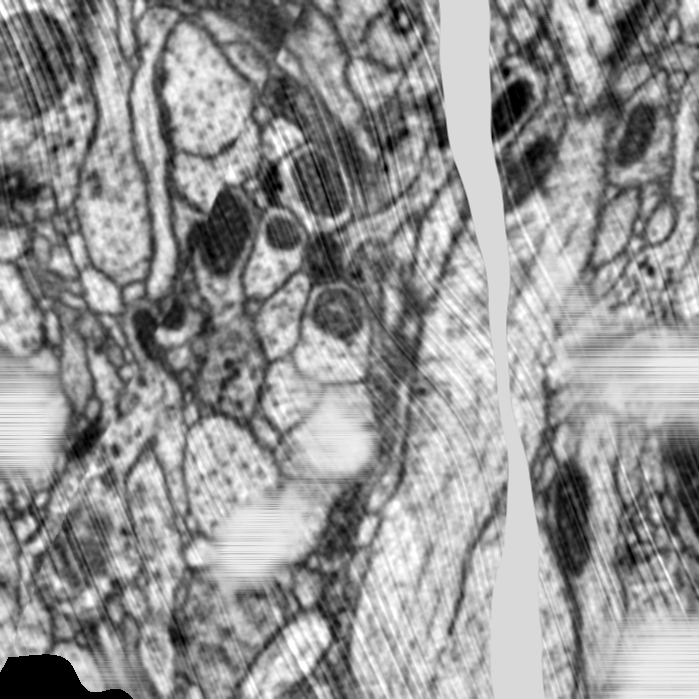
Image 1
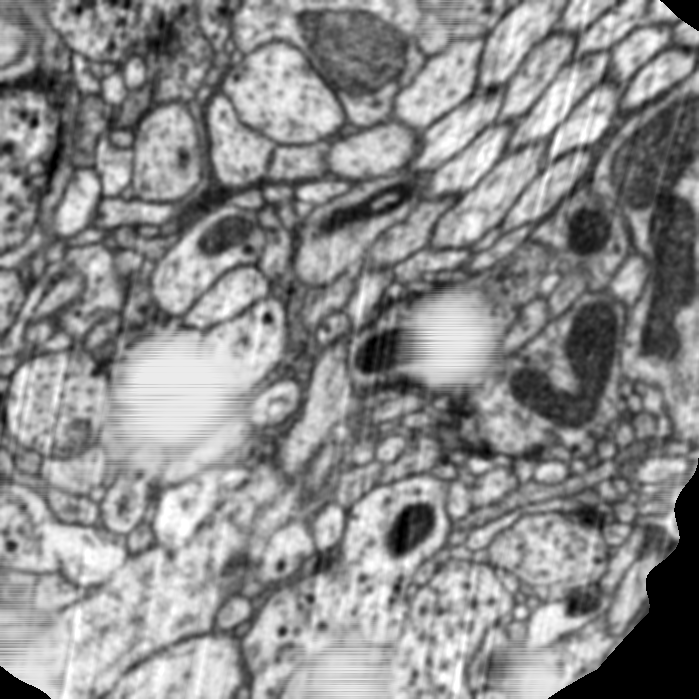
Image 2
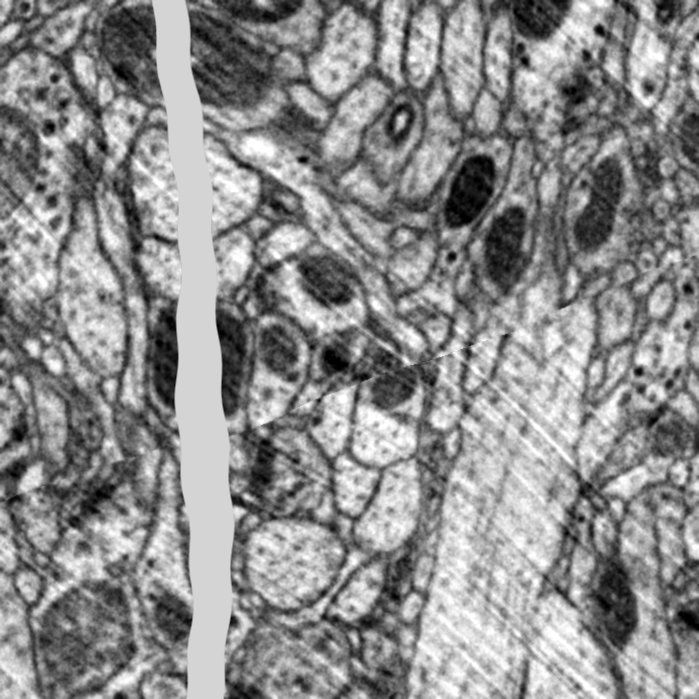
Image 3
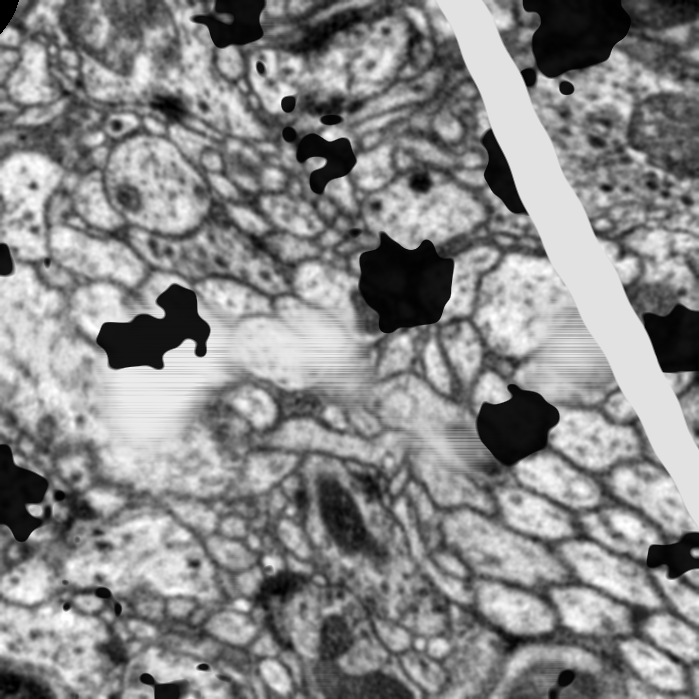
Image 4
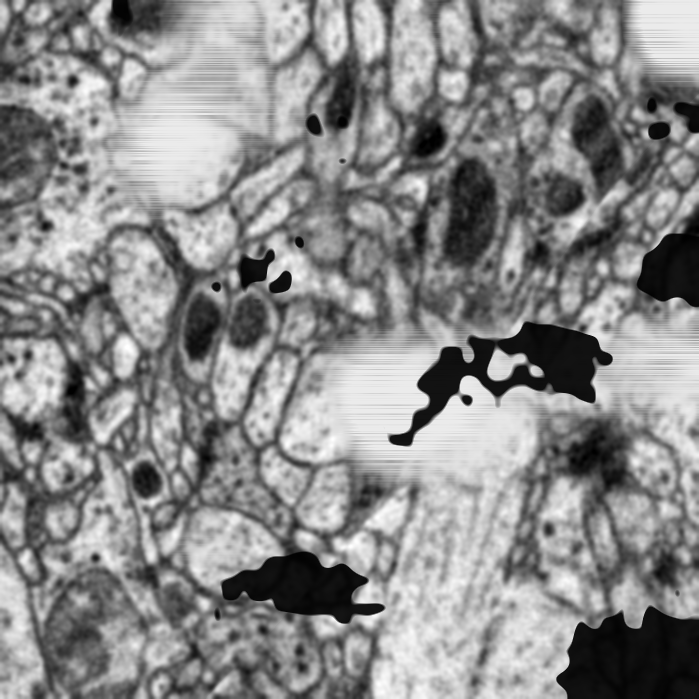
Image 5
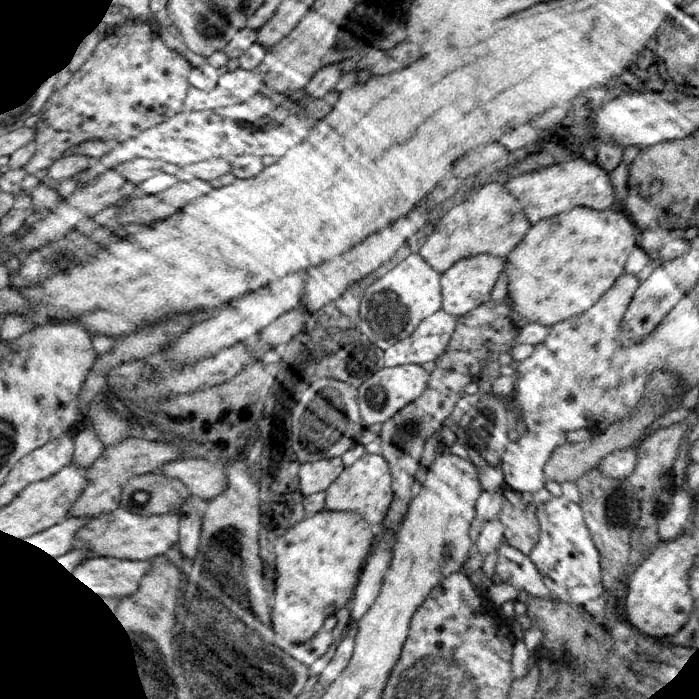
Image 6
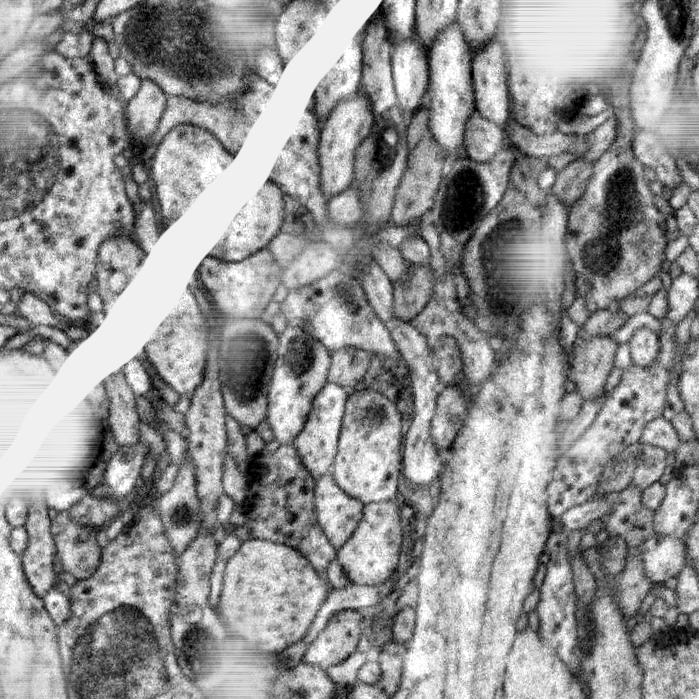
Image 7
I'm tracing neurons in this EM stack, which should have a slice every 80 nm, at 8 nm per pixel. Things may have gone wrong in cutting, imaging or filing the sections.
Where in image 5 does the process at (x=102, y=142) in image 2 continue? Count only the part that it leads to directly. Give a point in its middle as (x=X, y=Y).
(x=125, y=352)

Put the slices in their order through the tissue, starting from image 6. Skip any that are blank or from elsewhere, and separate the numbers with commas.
6, 1, 3, 7, 5, 4, 2

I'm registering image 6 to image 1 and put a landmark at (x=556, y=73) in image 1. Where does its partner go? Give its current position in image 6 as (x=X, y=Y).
(x=94, y=372)

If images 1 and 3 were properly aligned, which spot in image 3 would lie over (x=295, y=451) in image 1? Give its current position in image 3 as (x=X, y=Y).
(x=365, y=532)

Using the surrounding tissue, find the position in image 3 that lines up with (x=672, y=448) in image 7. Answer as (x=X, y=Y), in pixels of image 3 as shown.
(x=692, y=420)

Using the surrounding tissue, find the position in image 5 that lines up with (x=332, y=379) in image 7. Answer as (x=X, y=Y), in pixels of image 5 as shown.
(x=283, y=344)

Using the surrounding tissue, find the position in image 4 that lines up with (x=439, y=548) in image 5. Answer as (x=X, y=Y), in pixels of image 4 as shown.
(x=50, y=345)

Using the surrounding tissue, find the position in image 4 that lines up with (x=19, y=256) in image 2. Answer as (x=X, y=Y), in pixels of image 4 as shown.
(x=262, y=115)

